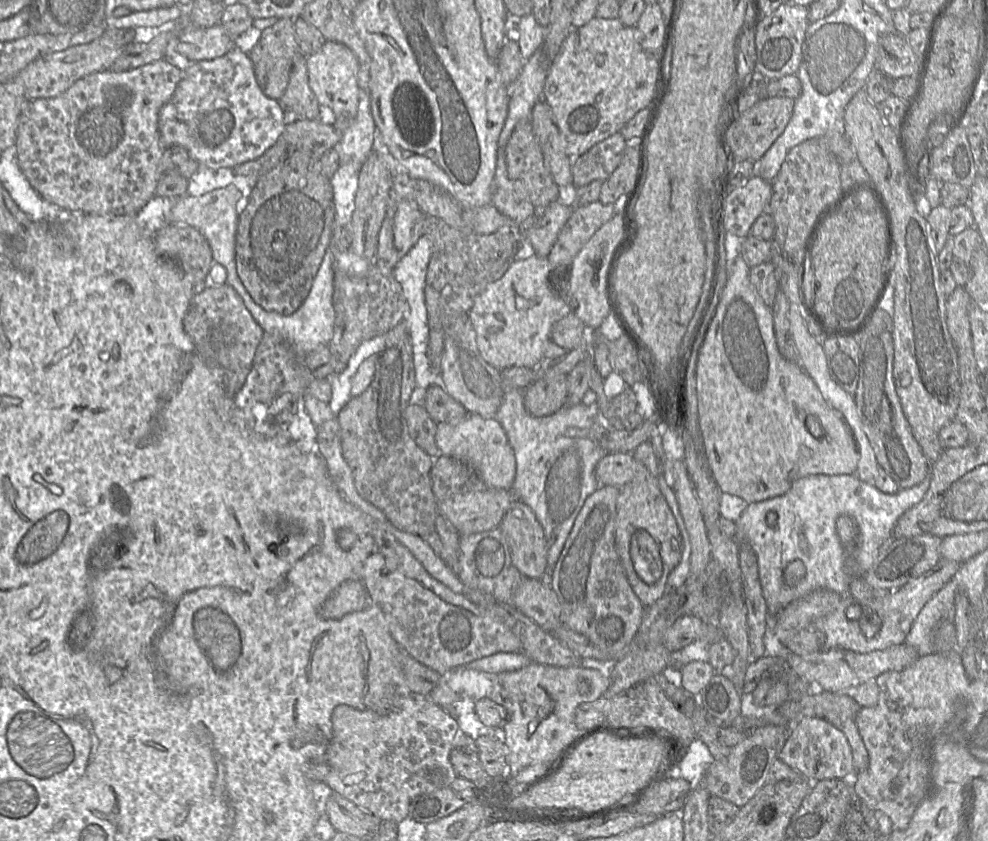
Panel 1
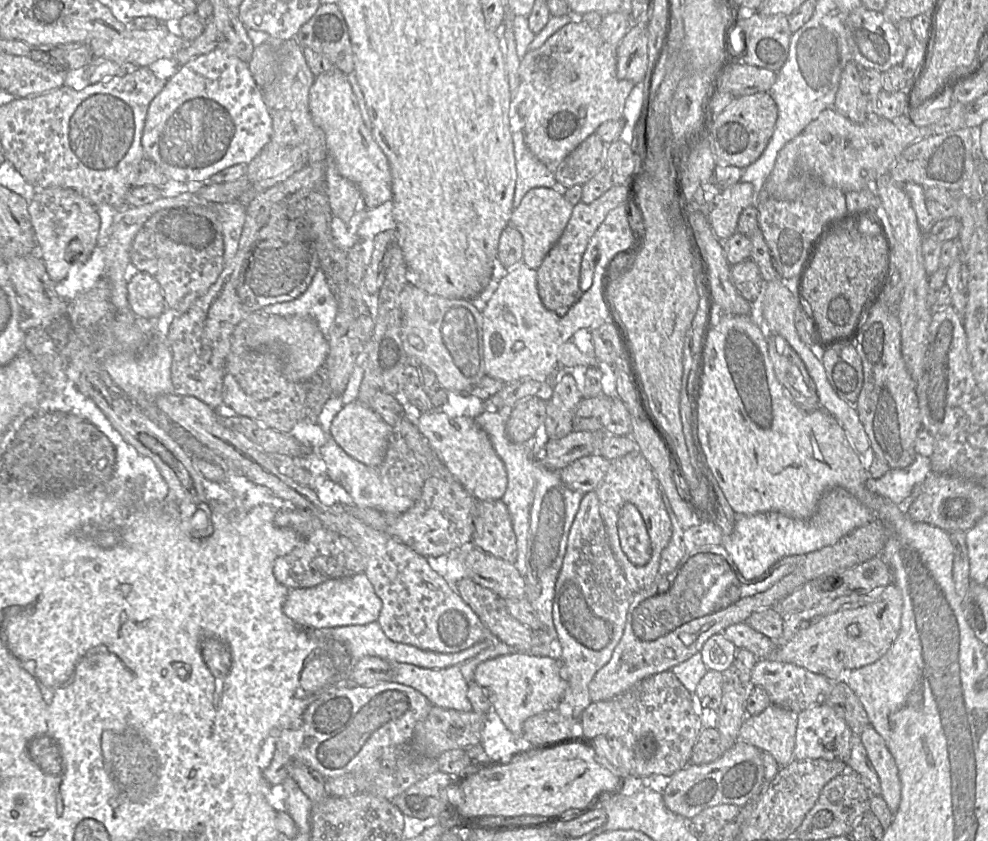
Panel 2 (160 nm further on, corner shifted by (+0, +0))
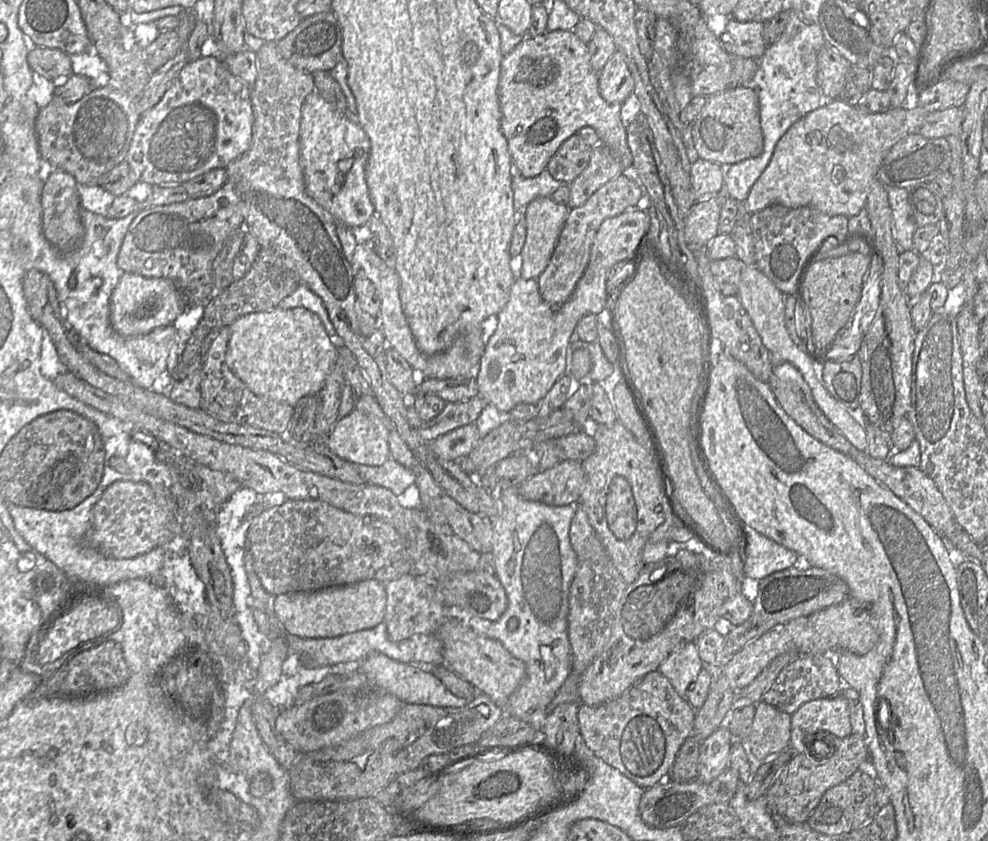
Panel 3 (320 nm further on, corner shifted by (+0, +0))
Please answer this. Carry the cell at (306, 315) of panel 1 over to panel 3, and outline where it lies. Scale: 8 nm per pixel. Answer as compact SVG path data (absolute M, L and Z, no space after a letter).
M300 284L292 294L282 299L277 307L281 309L302 307L312 311L320 318L327 335L335 341L337 340L336 330L329 319L322 299L305 284Z

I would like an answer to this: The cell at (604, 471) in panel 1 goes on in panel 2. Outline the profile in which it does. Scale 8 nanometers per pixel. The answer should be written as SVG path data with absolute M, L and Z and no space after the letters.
M600 454L584 456L560 471L563 483L571 490L587 494L595 491L605 477L611 461Z

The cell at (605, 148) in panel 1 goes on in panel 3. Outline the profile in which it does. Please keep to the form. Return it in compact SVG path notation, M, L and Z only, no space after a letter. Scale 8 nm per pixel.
M575 133L550 158L547 170L556 180L571 183L587 167L591 153L592 147Z

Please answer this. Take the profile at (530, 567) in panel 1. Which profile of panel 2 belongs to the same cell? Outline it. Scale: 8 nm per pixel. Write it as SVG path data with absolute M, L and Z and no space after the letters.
M501 499L478 501L473 522L472 546L509 563L516 561L516 535L509 510Z

